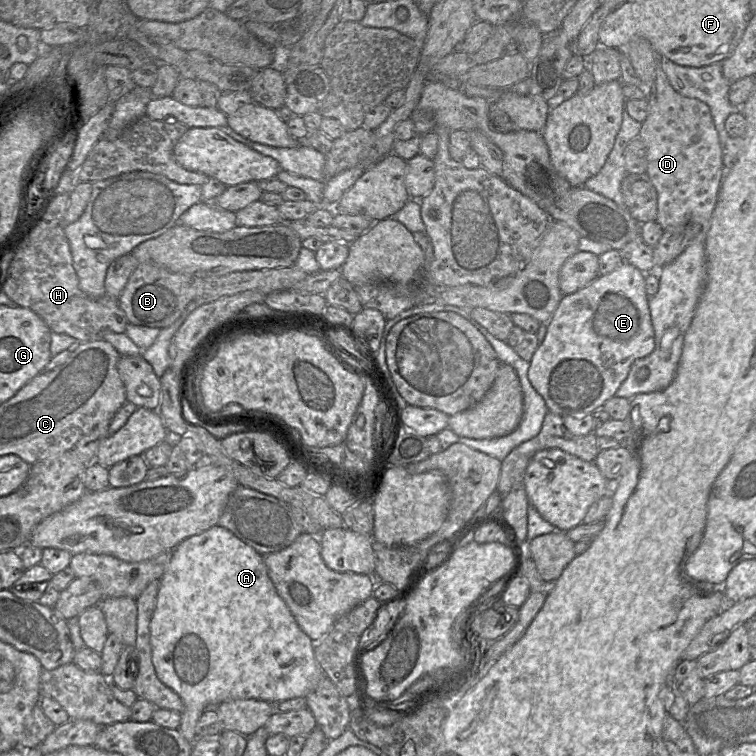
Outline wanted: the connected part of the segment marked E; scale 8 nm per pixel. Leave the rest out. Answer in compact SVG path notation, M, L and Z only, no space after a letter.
M624 261L617 269L607 275L599 275L586 287L567 295L563 295L557 309L552 315L547 325L547 332L543 342L535 351L529 362L528 378L533 388L543 397L548 410L560 417L584 417L593 414L602 408L604 403L615 396L616 391L627 378L633 362L639 358L644 358L652 353L655 347L654 329L652 326L650 309L648 305L649 297L645 290L646 274L636 267Z

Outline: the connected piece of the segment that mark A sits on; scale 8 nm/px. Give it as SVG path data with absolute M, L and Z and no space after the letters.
M219 525L189 537L179 543L171 552L167 568L160 579L156 607L150 622L150 643L152 662L159 680L176 692L184 703L179 730L191 743L197 739L195 728L202 713L208 708L216 708L219 704L239 699L257 699L277 704L281 701L297 697L305 697L316 688L324 674L315 659L313 641L299 627L285 601L277 593L269 577L263 556L254 548L240 540L230 530Z

